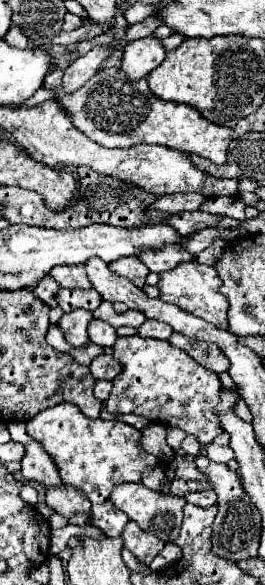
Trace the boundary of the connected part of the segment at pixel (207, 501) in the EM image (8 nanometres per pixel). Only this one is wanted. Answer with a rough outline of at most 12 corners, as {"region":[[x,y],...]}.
{"region":[[212,489],[188,493],[184,499],[198,507],[212,507],[216,493]]}

